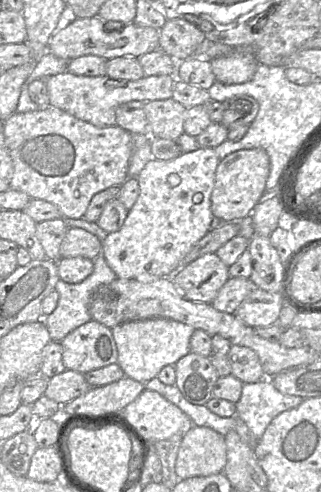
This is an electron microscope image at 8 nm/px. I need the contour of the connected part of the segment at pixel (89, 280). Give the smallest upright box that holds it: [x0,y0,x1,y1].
[43,251,117,342]

